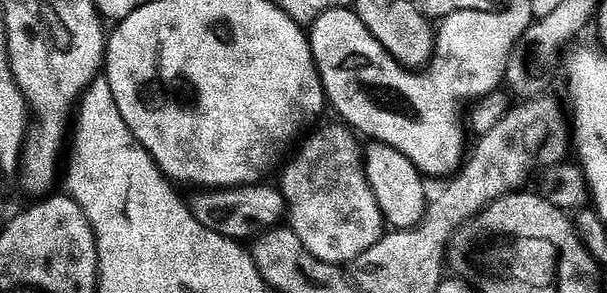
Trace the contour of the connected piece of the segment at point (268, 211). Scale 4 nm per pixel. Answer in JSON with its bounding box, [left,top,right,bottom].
[187,184,287,240]

